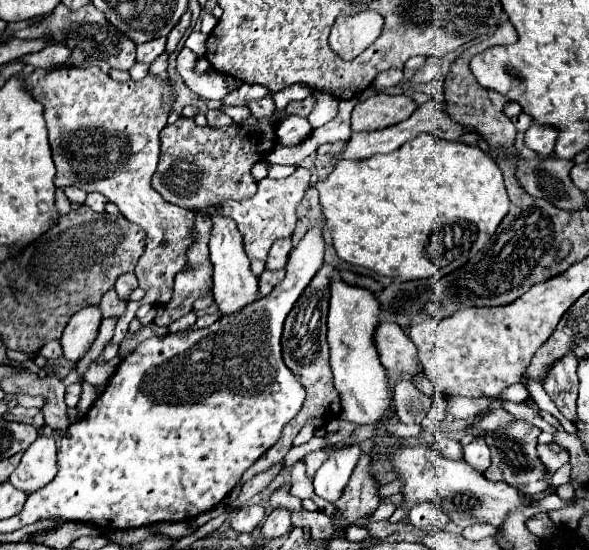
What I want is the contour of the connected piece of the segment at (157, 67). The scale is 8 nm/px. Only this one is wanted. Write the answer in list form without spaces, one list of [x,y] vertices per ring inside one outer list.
[[[165,50],[150,66],[149,72],[167,81],[167,79],[169,78],[167,75],[167,60],[168,53]]]

